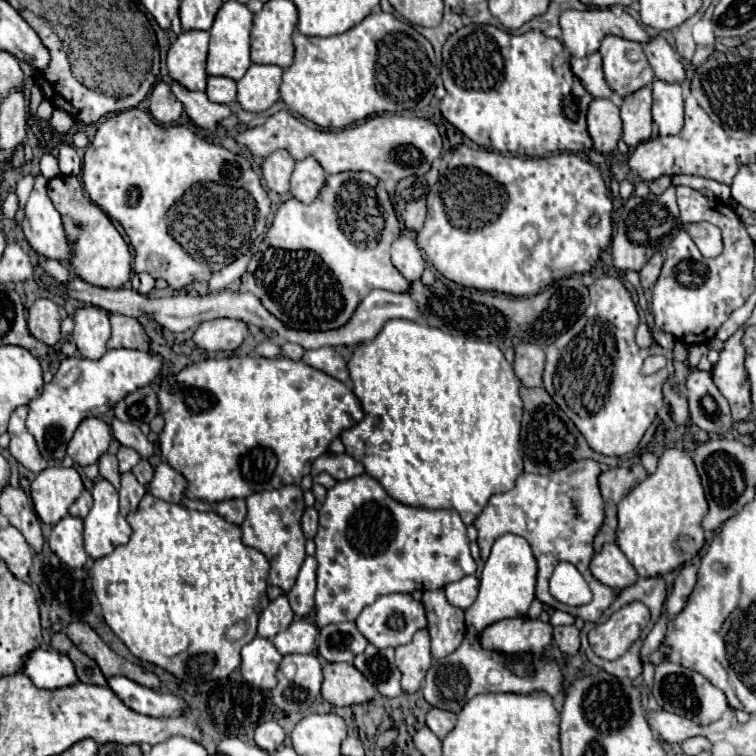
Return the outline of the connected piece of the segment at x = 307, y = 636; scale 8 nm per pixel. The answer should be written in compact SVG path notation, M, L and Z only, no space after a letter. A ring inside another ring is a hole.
M294 620L286 630L272 638L272 644L280 654L312 654L316 650L318 628L308 620Z

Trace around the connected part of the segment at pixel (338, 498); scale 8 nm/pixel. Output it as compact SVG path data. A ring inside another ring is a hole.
M368 474L336 482L336 486L328 490L326 502L320 508L320 526L314 542L318 560L316 624L320 628L338 622L354 622L356 614L360 614L364 606L370 606L382 594L436 590L476 572L476 562L470 556L466 526L458 510L430 510L400 504L390 498L380 482Z

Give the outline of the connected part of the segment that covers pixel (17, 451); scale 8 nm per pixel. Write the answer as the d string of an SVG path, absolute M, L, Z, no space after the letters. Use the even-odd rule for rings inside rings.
M20 406L18 410L14 410L14 414L10 418L10 426L8 426L8 434L12 438L8 450L22 466L26 466L28 470L38 474L44 468L48 468L48 462L40 456L32 434L28 434L28 430L26 430L26 424L24 424L26 414L28 414L26 406Z

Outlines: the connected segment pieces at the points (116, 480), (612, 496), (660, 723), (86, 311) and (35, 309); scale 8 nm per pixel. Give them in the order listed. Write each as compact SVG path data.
M104 454L100 458L100 476L106 478L114 488L120 488L120 470L114 454Z
M618 466L614 470L606 470L600 474L598 486L600 486L600 492L604 498L604 524L594 538L594 550L596 552L602 548L604 542L616 540L616 504L636 484L638 484L638 478L636 478L632 468Z
M648 710L646 720L650 722L650 728L660 736L660 740L670 744L684 742L686 738L700 734L698 726L692 720L680 718L676 714L668 714L664 710Z
M82 306L74 312L74 332L72 340L76 342L80 354L90 360L98 360L106 352L106 342L110 338L108 312L96 306Z
M48 298L36 300L28 308L28 328L30 328L30 334L36 336L40 342L48 346L56 346L62 338L58 306Z

